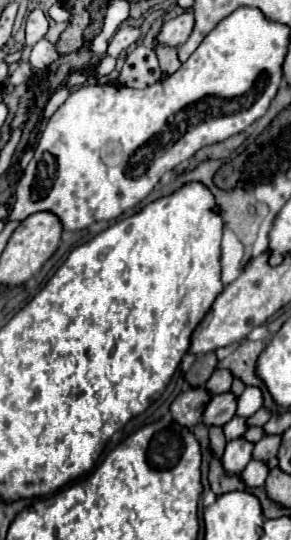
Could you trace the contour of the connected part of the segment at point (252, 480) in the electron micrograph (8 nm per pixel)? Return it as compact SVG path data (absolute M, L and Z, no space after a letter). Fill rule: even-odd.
M250 461L244 471L240 473L240 481L250 487L250 489L256 489L256 487L262 487L264 481L266 481L266 475L268 475L268 467L262 463L262 461Z

